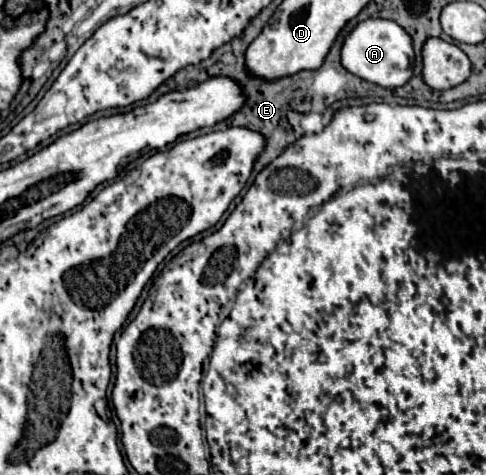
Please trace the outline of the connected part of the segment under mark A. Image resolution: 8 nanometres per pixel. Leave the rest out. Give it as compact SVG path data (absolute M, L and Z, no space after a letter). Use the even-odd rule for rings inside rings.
M365 19L355 25L355 29L349 31L349 35L343 41L341 47L341 65L371 83L377 83L381 87L401 87L405 85L413 71L411 71L411 59L415 57L411 37L409 33L399 27L395 21L389 19Z

